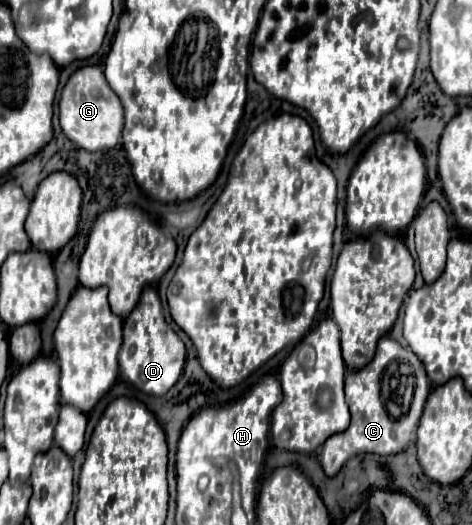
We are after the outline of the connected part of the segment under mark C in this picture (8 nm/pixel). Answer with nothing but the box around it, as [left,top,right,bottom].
[320,336,430,476]

